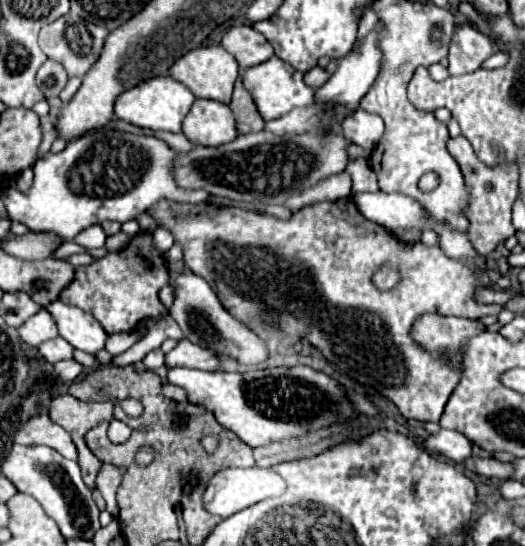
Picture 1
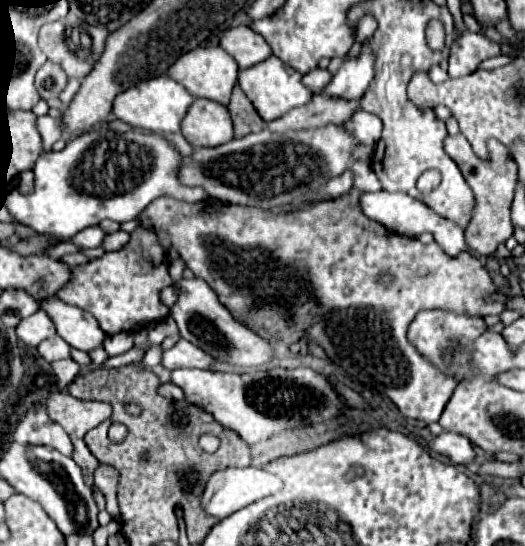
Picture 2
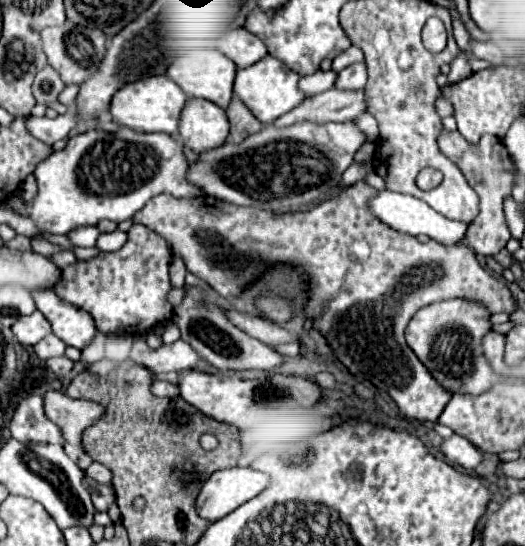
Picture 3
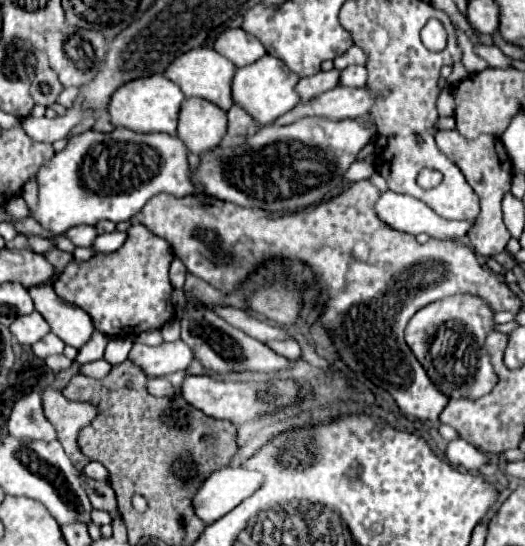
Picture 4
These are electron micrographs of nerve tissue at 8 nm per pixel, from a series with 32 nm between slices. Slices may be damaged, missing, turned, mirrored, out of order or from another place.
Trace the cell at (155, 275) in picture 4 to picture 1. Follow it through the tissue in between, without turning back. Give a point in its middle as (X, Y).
(122, 289)

